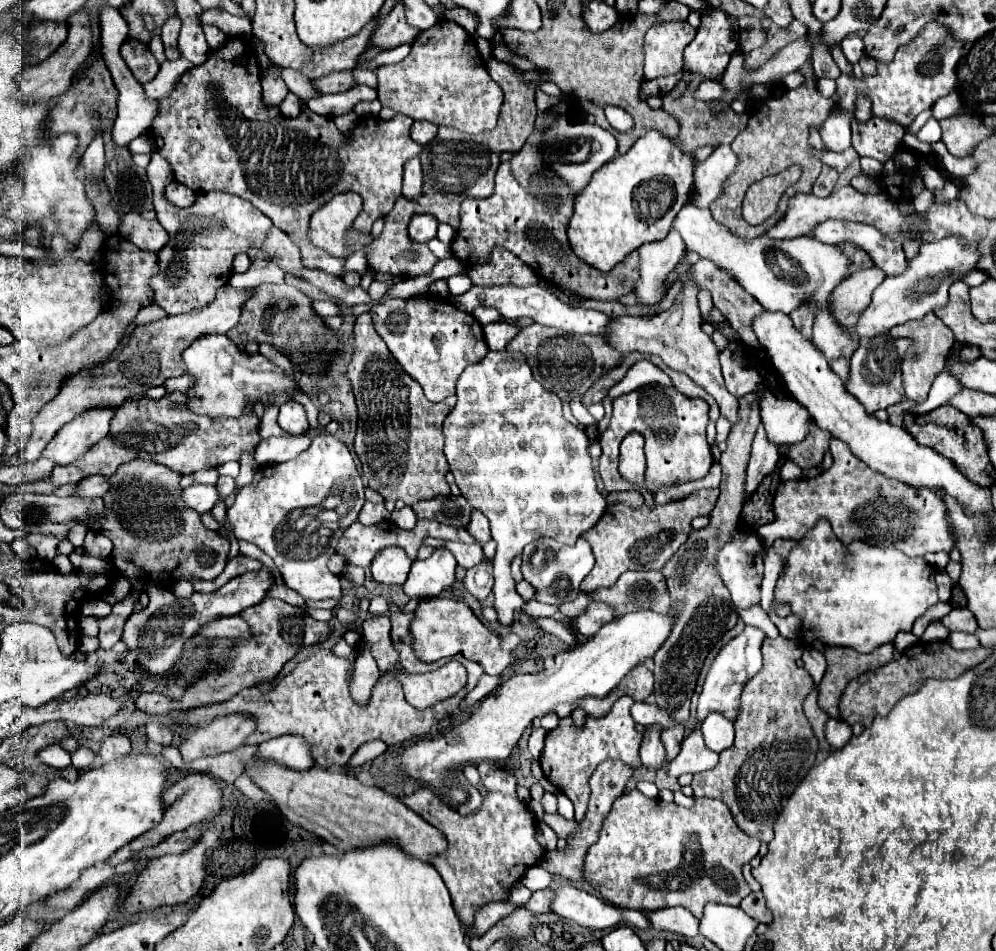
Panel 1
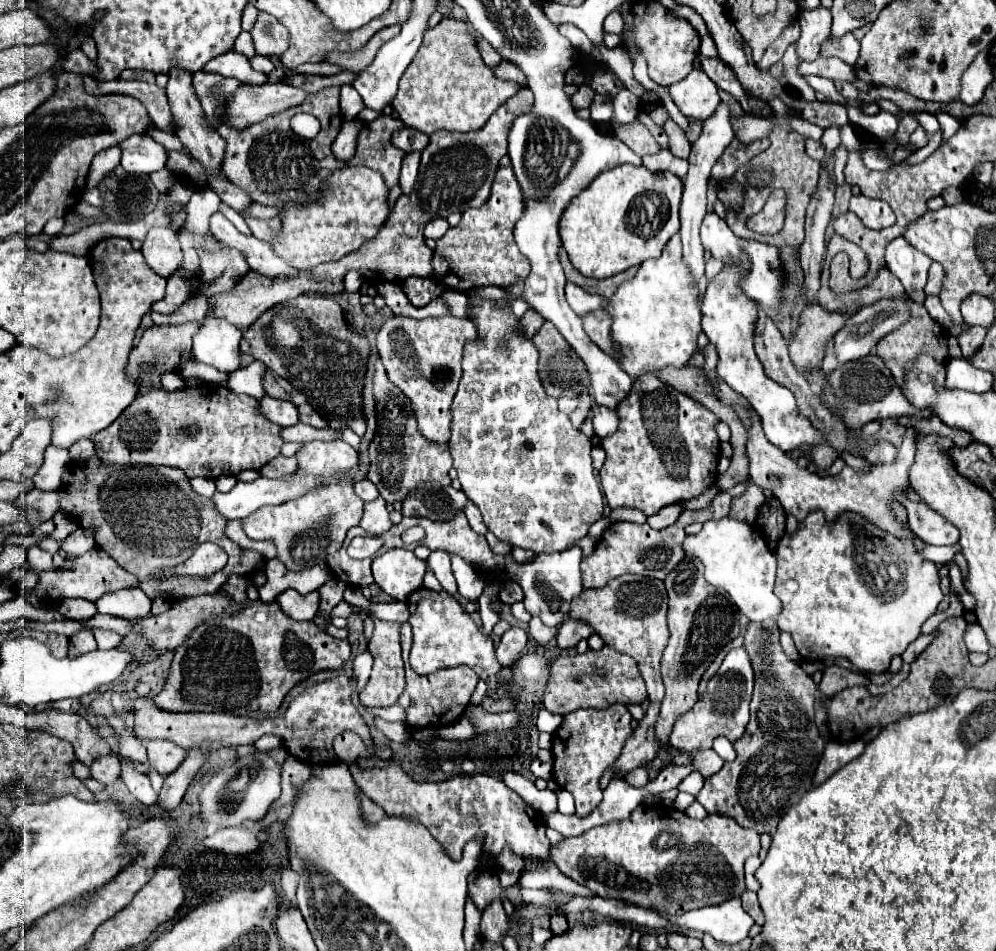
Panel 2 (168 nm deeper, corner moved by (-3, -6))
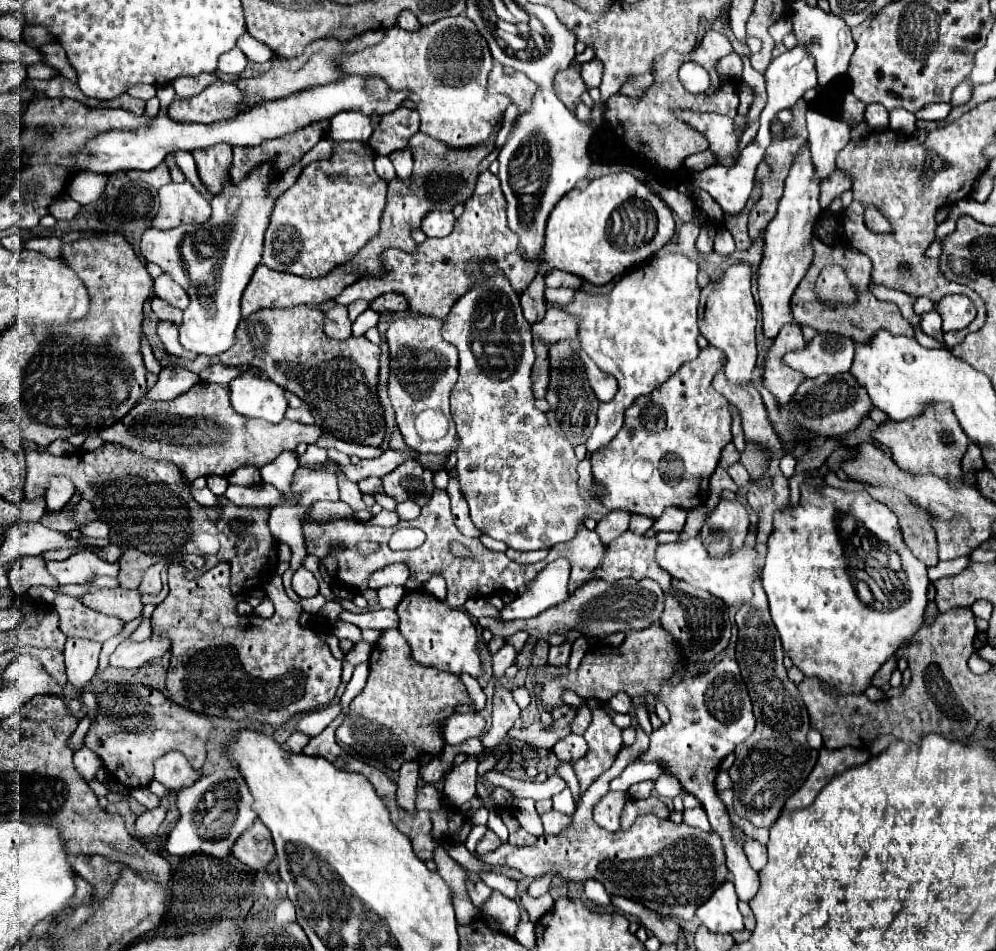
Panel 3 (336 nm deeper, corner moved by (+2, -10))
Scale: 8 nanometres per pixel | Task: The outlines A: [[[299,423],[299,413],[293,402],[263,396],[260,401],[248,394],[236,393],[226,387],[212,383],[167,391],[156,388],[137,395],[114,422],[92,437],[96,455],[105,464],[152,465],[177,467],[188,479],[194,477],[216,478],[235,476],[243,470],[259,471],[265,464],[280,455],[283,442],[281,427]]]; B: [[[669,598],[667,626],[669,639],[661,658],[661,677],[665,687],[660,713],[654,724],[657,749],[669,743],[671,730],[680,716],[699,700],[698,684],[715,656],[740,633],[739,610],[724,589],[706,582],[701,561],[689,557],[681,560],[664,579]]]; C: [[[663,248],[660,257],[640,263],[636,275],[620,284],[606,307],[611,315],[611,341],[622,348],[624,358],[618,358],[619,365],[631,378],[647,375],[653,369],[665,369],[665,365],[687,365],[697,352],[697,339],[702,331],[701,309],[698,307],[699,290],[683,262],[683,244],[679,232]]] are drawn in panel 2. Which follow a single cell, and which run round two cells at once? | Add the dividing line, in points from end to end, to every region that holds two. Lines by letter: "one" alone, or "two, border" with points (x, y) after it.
A: two, border (259, 401), (258, 408), (270, 420), (281, 426)
B: one
C: one

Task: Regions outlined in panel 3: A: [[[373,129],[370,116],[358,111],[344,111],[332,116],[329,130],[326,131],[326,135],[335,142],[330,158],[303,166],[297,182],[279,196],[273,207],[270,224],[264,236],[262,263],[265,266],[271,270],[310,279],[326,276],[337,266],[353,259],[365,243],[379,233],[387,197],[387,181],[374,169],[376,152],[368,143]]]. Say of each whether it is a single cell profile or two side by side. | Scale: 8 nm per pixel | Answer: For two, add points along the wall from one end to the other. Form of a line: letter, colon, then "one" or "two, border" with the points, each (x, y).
A: two, border (335, 142), (357, 140), (367, 143)

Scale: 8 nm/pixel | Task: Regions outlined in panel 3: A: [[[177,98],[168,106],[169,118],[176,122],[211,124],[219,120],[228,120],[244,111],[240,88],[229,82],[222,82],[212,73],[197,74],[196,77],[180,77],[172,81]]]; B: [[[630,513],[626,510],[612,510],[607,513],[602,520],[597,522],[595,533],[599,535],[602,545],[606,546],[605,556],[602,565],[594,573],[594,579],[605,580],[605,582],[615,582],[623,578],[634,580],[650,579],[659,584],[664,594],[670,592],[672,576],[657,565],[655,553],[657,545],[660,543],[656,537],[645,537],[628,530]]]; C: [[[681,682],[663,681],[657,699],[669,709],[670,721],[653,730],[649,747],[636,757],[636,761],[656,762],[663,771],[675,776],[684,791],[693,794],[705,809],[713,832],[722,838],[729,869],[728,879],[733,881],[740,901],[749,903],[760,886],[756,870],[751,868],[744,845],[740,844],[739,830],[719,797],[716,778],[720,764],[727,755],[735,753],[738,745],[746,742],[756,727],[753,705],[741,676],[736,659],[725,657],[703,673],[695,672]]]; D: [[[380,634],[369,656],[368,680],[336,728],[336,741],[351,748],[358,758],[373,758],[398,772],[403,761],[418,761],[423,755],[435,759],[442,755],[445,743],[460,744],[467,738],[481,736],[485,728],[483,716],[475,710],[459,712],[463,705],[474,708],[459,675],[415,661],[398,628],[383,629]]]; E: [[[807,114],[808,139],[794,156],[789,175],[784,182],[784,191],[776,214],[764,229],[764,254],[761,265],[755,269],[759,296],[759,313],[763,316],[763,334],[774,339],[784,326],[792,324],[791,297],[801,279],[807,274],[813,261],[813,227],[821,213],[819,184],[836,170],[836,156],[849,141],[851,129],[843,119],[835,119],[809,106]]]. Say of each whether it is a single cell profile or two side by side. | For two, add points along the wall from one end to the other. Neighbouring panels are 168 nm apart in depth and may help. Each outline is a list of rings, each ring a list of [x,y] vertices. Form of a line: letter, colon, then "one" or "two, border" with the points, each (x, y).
A: two, border (216, 79), (191, 97), (177, 98)
B: two, border (627, 530), (623, 531), (606, 547)
C: one
D: two, border (458, 712), (452, 713), (444, 721), (441, 737), (445, 742)
E: two, border (807, 142), (813, 171), (820, 180)

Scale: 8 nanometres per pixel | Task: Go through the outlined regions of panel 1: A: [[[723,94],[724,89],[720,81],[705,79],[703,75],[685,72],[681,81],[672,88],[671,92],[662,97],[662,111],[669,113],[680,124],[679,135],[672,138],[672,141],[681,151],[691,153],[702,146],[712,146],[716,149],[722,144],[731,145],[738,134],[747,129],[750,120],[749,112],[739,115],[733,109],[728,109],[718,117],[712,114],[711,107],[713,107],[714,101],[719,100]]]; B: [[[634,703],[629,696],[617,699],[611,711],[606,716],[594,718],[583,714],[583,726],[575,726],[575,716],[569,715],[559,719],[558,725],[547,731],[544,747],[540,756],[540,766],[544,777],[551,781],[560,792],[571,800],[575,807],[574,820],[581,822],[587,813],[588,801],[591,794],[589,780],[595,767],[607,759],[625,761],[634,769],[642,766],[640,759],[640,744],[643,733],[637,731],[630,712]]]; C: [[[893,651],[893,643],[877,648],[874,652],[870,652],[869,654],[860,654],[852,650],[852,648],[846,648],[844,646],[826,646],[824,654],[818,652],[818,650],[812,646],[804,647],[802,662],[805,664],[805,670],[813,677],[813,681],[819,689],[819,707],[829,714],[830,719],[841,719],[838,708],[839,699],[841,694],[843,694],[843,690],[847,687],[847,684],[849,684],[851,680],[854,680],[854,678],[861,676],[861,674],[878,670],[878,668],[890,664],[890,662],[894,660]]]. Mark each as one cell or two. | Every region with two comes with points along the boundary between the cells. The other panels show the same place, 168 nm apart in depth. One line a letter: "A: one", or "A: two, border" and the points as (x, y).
A: two, border (705, 79), (694, 89), (693, 95), (700, 101), (713, 101)
B: one
C: two, border (824, 654), (825, 670), (817, 686)

